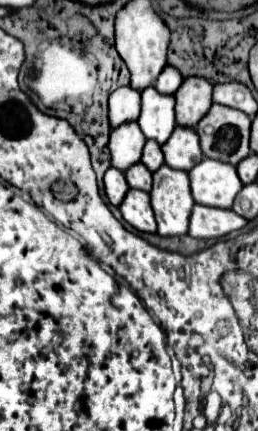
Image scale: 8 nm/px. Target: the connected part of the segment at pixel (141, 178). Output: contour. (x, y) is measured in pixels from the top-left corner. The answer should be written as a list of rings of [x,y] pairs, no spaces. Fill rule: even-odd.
[[[138,162],[138,164],[134,164],[134,166],[126,172],[126,182],[128,182],[128,186],[134,188],[134,190],[150,192],[150,188],[152,188],[152,174],[148,172],[148,168],[146,168],[142,162]]]

